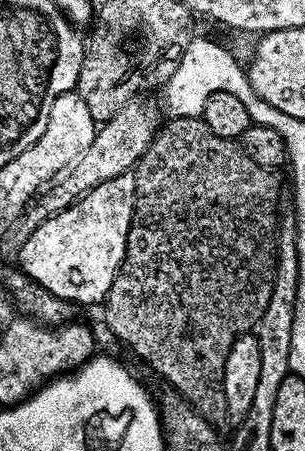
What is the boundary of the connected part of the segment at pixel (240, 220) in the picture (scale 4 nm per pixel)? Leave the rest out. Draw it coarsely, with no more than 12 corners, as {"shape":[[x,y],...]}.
{"shape":[[204,120],[135,165],[103,323],[208,424],[277,269],[276,171]]}

